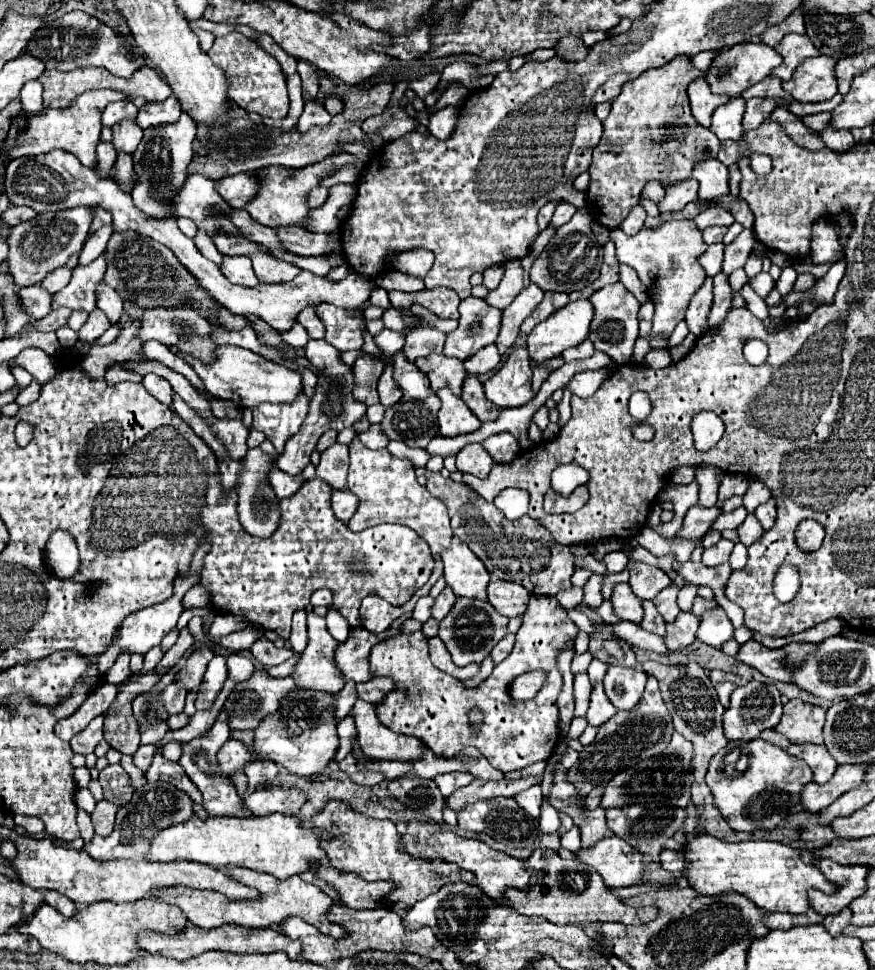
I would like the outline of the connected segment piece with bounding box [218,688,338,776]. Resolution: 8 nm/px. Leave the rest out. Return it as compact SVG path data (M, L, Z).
M294 688L294 692L290 692L282 700L278 712L266 716L266 720L262 720L262 724L254 730L252 748L254 750L250 752L250 746L242 742L224 744L218 752L218 764L222 772L226 776L232 776L236 770L246 768L246 764L250 764L250 758L260 756L286 768L290 774L298 774L298 776L320 774L324 766L334 758L334 752L338 748L338 734L334 722L334 698L326 692Z

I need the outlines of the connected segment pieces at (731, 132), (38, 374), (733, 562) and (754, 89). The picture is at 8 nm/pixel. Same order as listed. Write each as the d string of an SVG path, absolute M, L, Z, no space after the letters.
M740 96L732 98L728 104L714 110L710 132L714 132L720 140L740 140L744 134L742 114L744 114L744 100Z
M28 348L26 352L20 352L14 360L16 360L18 366L28 370L40 386L50 382L64 368L60 358L48 356L46 352L38 350L38 348Z
M736 544L734 546L734 550L732 550L732 556L730 556L730 566L736 570L736 568L744 568L746 566L746 558L748 558L748 554L746 554L746 546L744 544Z
M768 76L762 82L750 86L746 92L742 92L742 98L744 100L750 100L750 98L776 98L776 100L782 100L782 104L780 104L782 108L790 106L790 102L794 100L788 92L782 90L780 80L776 76Z

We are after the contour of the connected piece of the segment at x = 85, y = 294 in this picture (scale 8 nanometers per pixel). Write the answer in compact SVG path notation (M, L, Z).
M104 254L98 256L88 266L76 266L70 284L54 296L54 308L68 306L68 308L74 308L74 310L92 312L96 308L96 296L94 296L96 284L102 282L104 272L106 272Z

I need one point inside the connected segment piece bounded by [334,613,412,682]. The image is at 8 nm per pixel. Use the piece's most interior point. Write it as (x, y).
(351, 657)

